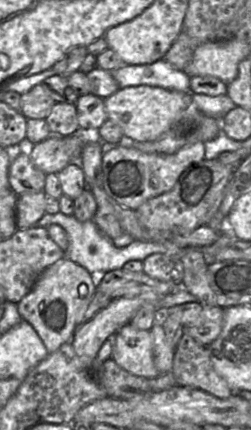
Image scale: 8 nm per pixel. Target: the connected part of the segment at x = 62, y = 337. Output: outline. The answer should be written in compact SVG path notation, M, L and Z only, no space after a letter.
M64 257L44 270L30 292L17 303L18 312L23 320L33 326L50 354L71 341L96 289L95 276Z

